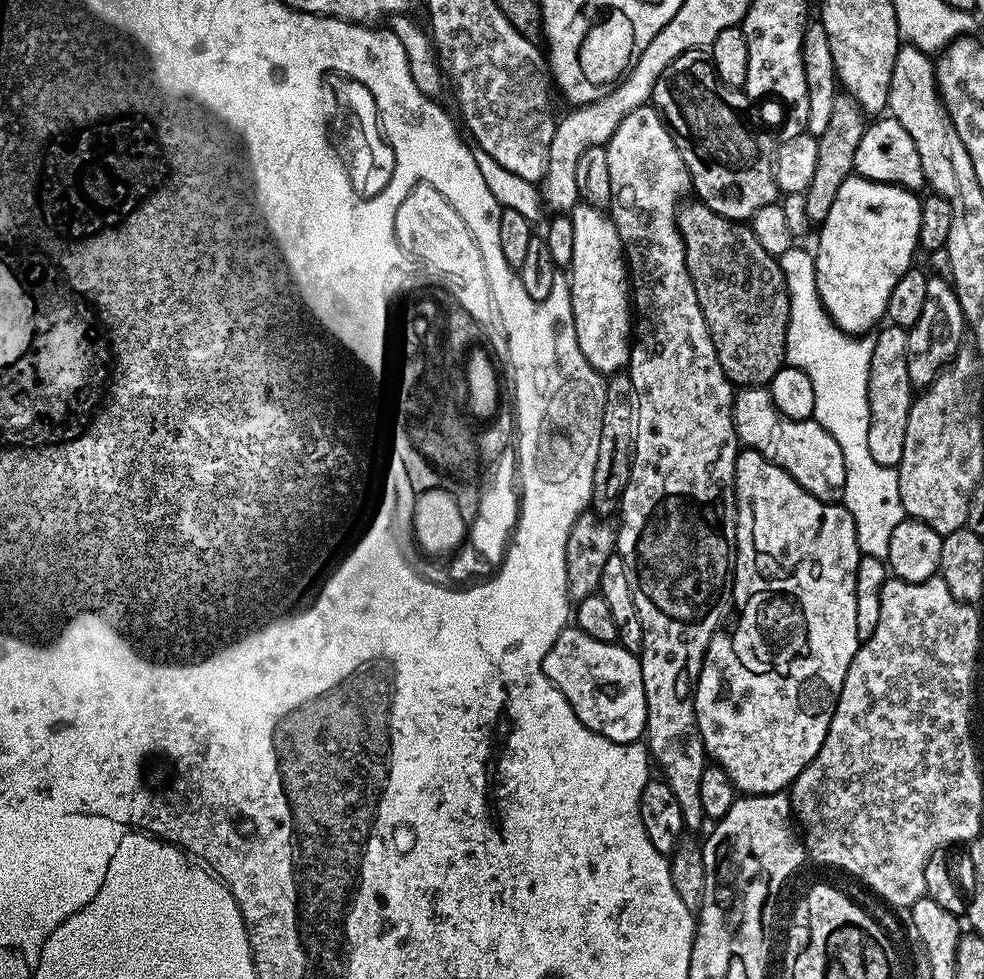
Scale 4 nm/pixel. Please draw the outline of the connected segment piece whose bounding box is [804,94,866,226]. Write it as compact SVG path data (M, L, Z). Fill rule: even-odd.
M837 94L834 98L834 110L826 131L818 137L818 163L814 169L814 178L810 181L806 198L806 218L810 218L813 226L824 223L826 214L830 214L830 206L834 206L834 198L838 198L838 189L854 172L854 154L858 154L858 142L862 142L862 134L866 127L866 113L860 109L858 102L847 94Z

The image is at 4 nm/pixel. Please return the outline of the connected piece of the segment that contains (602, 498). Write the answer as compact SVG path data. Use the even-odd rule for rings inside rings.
M627 371L617 372L609 375L606 380L606 402L604 403L604 409L602 410L602 442L598 442L598 462L594 466L594 482L592 483L592 502L591 507L595 509L599 515L608 518L617 511L620 495L622 490L626 486L626 482L630 478L632 473L632 456L636 453L636 423L638 422L638 390L634 390L634 382L628 377Z

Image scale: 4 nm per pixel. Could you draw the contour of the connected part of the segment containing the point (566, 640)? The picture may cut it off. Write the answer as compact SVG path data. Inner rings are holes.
M569 626L560 631L554 646L550 646L544 672L590 730L619 744L635 744L645 735L648 715L640 661L619 643L598 642L582 629Z

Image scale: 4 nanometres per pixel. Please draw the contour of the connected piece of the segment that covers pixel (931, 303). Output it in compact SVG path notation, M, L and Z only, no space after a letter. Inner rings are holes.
M935 274L929 275L926 282L926 303L918 322L908 329L906 338L906 370L910 370L910 382L913 389L923 390L938 378L946 365L955 358L966 340L966 321L964 311L958 302L956 287L951 279ZM964 340L964 341L963 341Z

